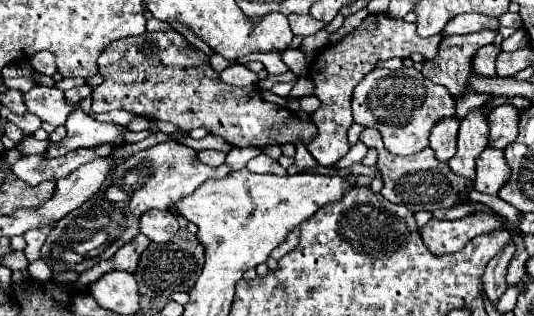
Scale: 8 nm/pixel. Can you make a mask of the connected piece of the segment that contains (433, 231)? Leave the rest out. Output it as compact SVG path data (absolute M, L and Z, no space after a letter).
M471 213L457 221L439 221L431 219L423 229L421 237L425 247L433 255L447 255L463 249L467 241L475 239L477 235L493 233L495 229L501 229L505 221L497 213Z

